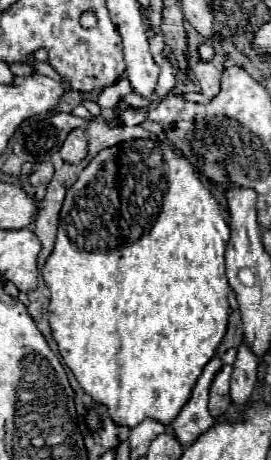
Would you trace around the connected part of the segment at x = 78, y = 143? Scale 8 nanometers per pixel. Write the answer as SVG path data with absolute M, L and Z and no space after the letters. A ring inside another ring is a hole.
M74 129L64 141L64 145L60 149L60 157L66 163L76 165L86 157L86 149L88 149L88 141L84 137L84 129Z

